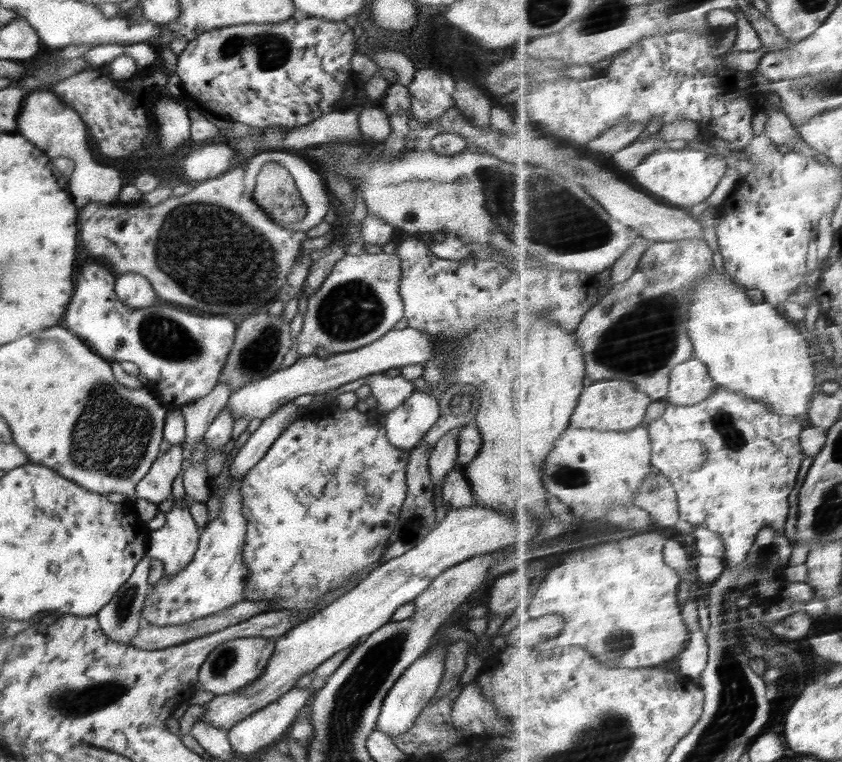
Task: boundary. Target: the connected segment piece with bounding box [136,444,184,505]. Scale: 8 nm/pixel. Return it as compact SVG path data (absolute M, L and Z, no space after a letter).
M182 444L169 445L154 459L148 473L136 485L138 498L159 505L172 494L172 482L183 472L184 450Z

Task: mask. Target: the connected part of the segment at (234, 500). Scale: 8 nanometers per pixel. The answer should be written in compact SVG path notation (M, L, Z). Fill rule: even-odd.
M202 437L202 442L193 444L191 450L190 465L196 464L196 462L202 462L202 460L204 460L204 464L206 464L206 470L208 470L208 486L210 486L212 494L216 494L218 490L224 490L224 488L228 488L228 491L220 497L218 517L216 517L216 520L210 521L206 527L204 527L202 534L199 535L198 548L196 549L196 553L192 555L192 559L188 562L188 565L178 571L177 574L163 576L152 586L150 593L146 595L144 605L142 605L142 611L140 611L140 621L144 626L184 624L188 621L196 620L197 618L204 618L210 616L210 614L218 613L220 610L224 610L244 600L243 591L249 580L250 570L246 567L244 557L242 557L242 546L245 544L246 526L248 526L246 522L248 522L248 519L246 519L246 515L244 515L244 511L242 511L242 495L240 495L241 481L234 479L234 477L230 475L231 455L230 453L226 454L223 448L209 448Z

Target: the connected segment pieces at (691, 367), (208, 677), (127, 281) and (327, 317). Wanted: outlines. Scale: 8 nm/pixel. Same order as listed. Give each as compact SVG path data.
M698 357L678 366L673 373L667 403L694 406L712 397L718 388L709 367Z
M246 637L218 645L200 665L197 688L213 692L215 695L225 695L242 689L264 671L276 642L277 638Z
M122 274L115 277L113 288L116 290L117 298L134 309L152 306L158 298L150 282L140 274Z
M381 251L378 254L360 252L358 255L346 253L328 273L324 283L309 296L306 314L300 335L296 338L295 348L298 356L310 356L317 348L324 348L330 354L350 352L360 349L378 340L395 328L404 317L403 303L400 297L400 258L396 254Z

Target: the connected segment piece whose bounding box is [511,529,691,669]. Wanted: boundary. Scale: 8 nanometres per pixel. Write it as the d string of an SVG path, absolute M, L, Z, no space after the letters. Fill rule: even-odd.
M648 530L622 542L588 548L590 552L572 552L562 564L545 571L537 582L530 608L514 611L511 621L553 614L568 616L568 626L562 636L536 645L536 650L582 646L589 652L598 650L598 654L603 654L610 634L632 634L634 646L620 658L617 667L664 666L670 658L680 656L691 639L690 627L678 602L678 588L683 578L666 562L665 548L670 538L664 534L662 530Z

